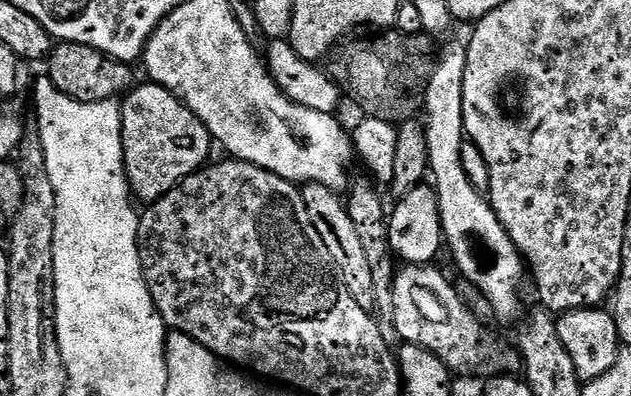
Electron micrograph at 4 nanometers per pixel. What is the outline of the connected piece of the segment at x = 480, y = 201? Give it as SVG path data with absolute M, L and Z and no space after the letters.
M460 42L450 43L441 48L437 56L434 72L426 86L424 100L424 126L428 141L428 157L430 158L429 174L434 175L432 186L438 194L438 208L442 222L442 237L445 250L454 257L458 271L490 302L490 307L502 319L514 319L522 311L522 295L518 290L522 287L522 271L524 275L524 260L516 249L512 237L504 229L504 225L496 217L489 198L478 191L468 181L468 173L464 173L462 160L462 145L464 142L464 65L466 64L466 49Z

